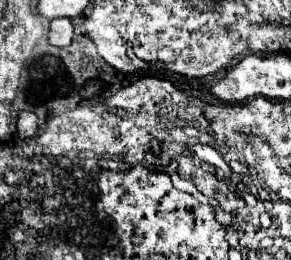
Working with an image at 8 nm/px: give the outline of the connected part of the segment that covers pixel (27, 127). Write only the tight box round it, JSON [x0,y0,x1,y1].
[18,111,38,137]

